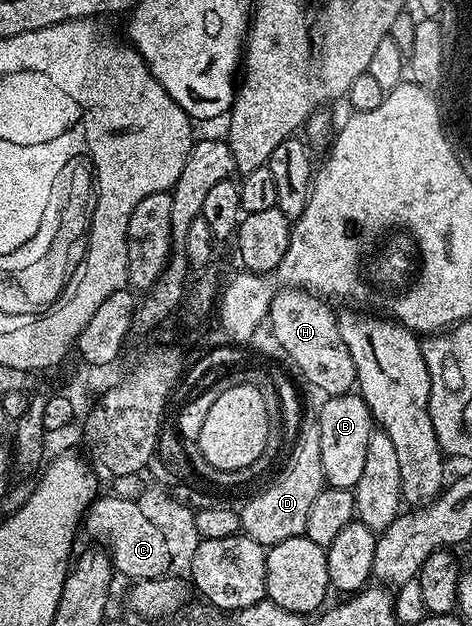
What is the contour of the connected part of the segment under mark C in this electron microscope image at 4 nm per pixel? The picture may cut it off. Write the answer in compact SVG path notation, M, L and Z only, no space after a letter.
M119 495L112 497L97 496L88 508L82 522L83 532L93 537L93 542L100 543L103 537L112 540L110 556L115 570L130 578L130 581L144 580L165 576L170 569L171 557L160 529L151 520L145 518L132 500Z

